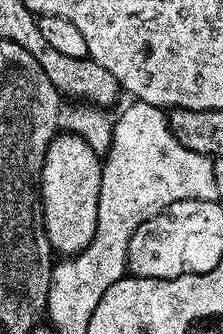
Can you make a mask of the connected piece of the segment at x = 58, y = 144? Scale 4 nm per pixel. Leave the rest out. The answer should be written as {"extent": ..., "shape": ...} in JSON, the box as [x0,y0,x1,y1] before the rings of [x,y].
{"extent":[40,132,102,254],"shape":[[[57,132],[46,151],[40,172],[40,209],[44,213],[48,242],[57,254],[80,253],[94,239],[102,183],[101,164],[101,156],[77,133]]]}

